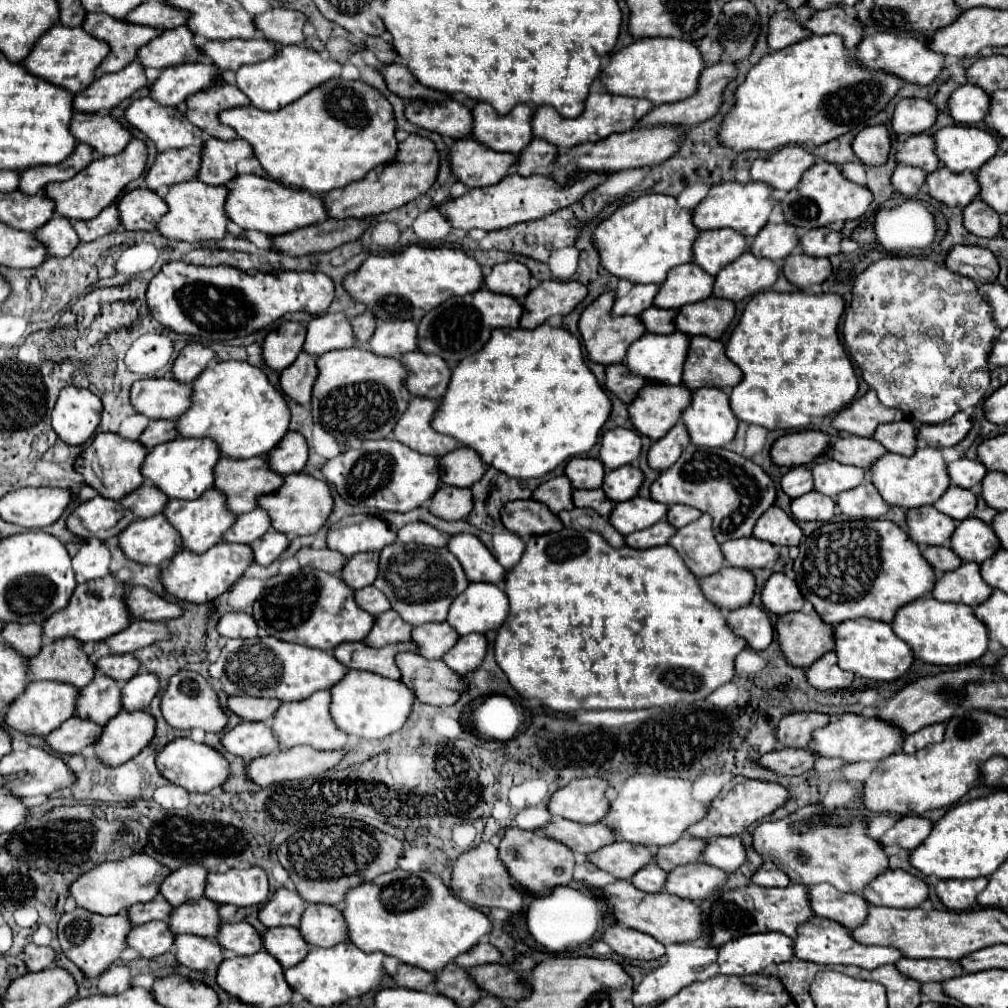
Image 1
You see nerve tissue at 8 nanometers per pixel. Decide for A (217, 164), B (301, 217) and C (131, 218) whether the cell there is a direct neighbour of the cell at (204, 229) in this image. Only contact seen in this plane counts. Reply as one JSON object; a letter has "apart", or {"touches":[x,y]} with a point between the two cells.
{"A":{"touches":[212,184]},"B":{"touches":[225,203]},"C":{"touches":[164,214]}}

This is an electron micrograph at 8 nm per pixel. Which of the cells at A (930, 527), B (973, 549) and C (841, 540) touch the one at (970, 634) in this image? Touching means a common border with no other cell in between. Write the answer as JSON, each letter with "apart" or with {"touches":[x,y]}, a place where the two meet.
{"A":"apart","B":"apart","C":{"touches":[905,604]}}

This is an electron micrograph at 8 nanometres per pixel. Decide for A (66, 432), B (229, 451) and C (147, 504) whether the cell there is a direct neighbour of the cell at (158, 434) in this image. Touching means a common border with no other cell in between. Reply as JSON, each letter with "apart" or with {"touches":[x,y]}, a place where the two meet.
{"A":"apart","B":{"touches":[176,428]},"C":"apart"}

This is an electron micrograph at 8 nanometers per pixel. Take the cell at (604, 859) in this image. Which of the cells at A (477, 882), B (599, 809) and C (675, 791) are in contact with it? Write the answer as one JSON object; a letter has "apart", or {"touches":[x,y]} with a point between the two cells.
{"A":"apart","B":"apart","C":{"touches":[634,843]}}

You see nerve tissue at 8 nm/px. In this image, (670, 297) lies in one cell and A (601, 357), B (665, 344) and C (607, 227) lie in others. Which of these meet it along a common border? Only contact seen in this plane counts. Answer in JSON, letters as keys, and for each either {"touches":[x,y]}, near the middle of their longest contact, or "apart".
{"A":"apart","B":"apart","C":{"touches":[672,268]}}

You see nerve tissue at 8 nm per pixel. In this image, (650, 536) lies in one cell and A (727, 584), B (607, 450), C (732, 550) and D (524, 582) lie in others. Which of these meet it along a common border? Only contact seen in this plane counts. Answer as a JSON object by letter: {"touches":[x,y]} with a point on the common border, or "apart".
{"A":"apart","B":"apart","C":"apart","D":{"touches":[645,548]}}

